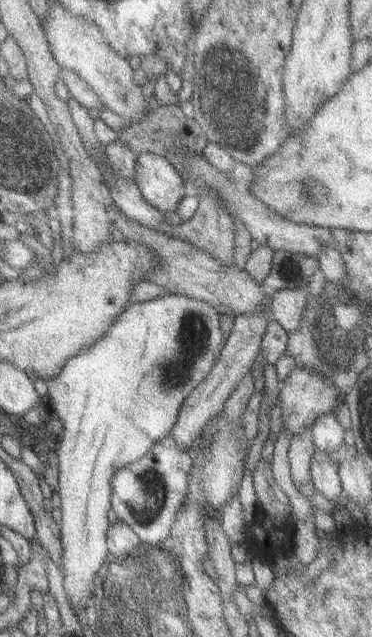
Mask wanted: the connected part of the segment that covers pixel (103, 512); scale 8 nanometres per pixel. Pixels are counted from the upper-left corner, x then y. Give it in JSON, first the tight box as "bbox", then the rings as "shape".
{"bbox":[45,293,225,609],"shape":[[[166,293],[152,299],[150,301],[144,301],[140,303],[130,303],[130,305],[124,309],[120,314],[120,317],[108,327],[110,331],[106,331],[104,335],[100,336],[96,341],[84,346],[76,355],[68,358],[63,365],[61,372],[52,378],[48,378],[45,384],[48,391],[46,394],[46,401],[50,407],[52,415],[62,421],[63,430],[62,437],[55,440],[56,446],[56,459],[59,469],[59,482],[58,482],[58,495],[60,496],[60,509],[62,510],[62,524],[59,525],[61,531],[62,540],[62,557],[63,563],[63,582],[64,589],[70,603],[73,606],[82,606],[86,609],[88,601],[92,599],[93,595],[93,579],[96,577],[97,571],[104,565],[106,558],[109,556],[107,550],[107,531],[111,526],[108,519],[111,513],[111,478],[115,474],[117,469],[134,463],[137,459],[140,459],[146,452],[162,439],[170,436],[172,428],[176,423],[180,408],[183,401],[188,397],[189,392],[195,389],[195,387],[211,372],[213,365],[216,363],[217,358],[220,355],[223,343],[225,339],[222,335],[222,329],[220,328],[220,321],[218,318],[221,314],[204,301],[198,299],[189,299],[185,296]]]}

